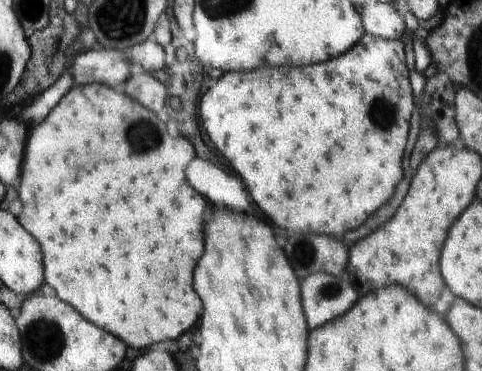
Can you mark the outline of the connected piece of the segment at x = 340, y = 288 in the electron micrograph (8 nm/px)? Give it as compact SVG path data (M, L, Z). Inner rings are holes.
M311 273L302 281L302 307L310 329L344 315L356 301L356 289L336 276Z

